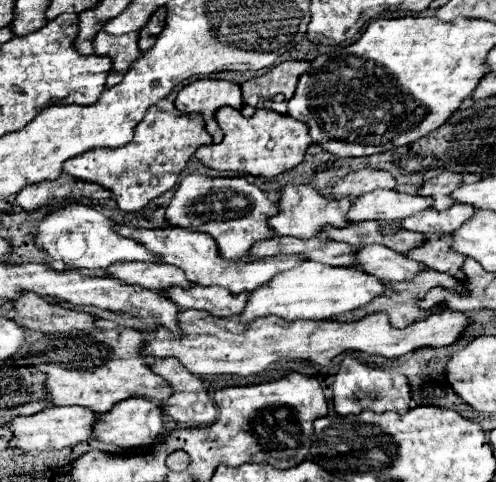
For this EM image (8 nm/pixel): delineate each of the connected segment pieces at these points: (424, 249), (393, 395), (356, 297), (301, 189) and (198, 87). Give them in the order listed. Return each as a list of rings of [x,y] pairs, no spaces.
[[[444,234],[426,236],[426,244],[410,250],[408,258],[426,264],[432,270],[438,270],[438,272],[450,274],[458,280],[464,280],[462,264],[466,260],[466,256],[460,256],[460,252],[452,252],[450,240]]]
[[[344,358],[340,364],[340,370],[336,374],[334,380],[334,396],[332,396],[332,404],[334,410],[342,416],[348,414],[360,414],[362,410],[372,410],[376,414],[394,410],[398,414],[404,414],[410,410],[410,390],[408,390],[408,380],[402,374],[390,374],[372,366],[366,366],[362,362],[358,362],[356,358]]]
[[[304,260],[292,270],[280,272],[274,276],[266,286],[256,288],[244,312],[240,314],[242,322],[250,322],[260,316],[280,316],[288,322],[292,320],[330,320],[334,316],[340,316],[344,312],[356,310],[376,296],[382,296],[388,288],[388,282],[368,274],[360,272],[358,268],[344,268],[344,266],[326,266],[314,260]]]
[[[286,186],[280,194],[278,200],[280,212],[268,220],[270,228],[274,228],[276,234],[280,236],[296,236],[296,238],[314,238],[322,232],[324,226],[348,226],[350,222],[346,220],[346,212],[352,206],[350,198],[340,198],[340,200],[330,200],[320,196],[312,186]]]
[[[198,78],[190,84],[184,84],[178,90],[174,100],[180,112],[200,112],[206,120],[206,130],[214,142],[222,140],[222,130],[214,120],[214,112],[222,106],[240,108],[242,106],[242,92],[240,86],[226,80],[216,78]]]

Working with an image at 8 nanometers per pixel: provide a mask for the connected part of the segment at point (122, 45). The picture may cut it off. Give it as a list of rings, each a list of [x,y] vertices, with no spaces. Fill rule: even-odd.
[[[106,32],[96,34],[96,40],[92,44],[94,54],[104,54],[112,58],[112,72],[108,72],[106,88],[116,86],[124,78],[128,66],[140,56],[136,42],[138,42],[138,32],[128,32],[124,36],[112,36]]]

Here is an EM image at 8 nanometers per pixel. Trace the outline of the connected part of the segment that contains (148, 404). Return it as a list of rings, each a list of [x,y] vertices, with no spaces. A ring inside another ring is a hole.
[[[128,398],[112,408],[112,412],[106,412],[98,418],[94,436],[106,444],[132,450],[132,448],[148,448],[154,444],[154,440],[160,436],[164,426],[164,412],[158,404],[152,400],[140,400],[140,398]]]

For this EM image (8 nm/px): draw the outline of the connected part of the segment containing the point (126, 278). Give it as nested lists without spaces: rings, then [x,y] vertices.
[[[120,262],[108,268],[108,274],[120,278],[126,284],[136,284],[148,290],[168,290],[172,286],[180,286],[184,290],[192,288],[190,280],[186,280],[180,268],[164,264],[164,262]]]

